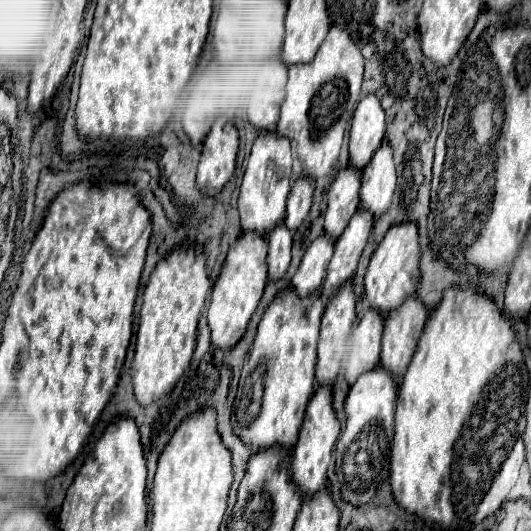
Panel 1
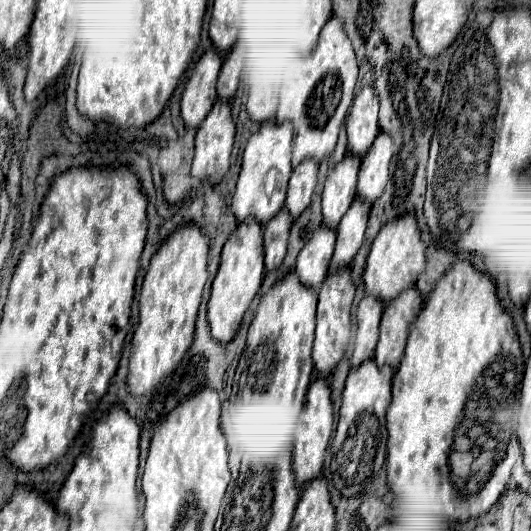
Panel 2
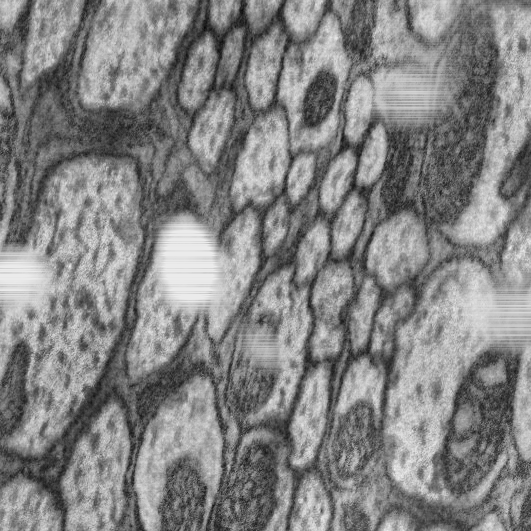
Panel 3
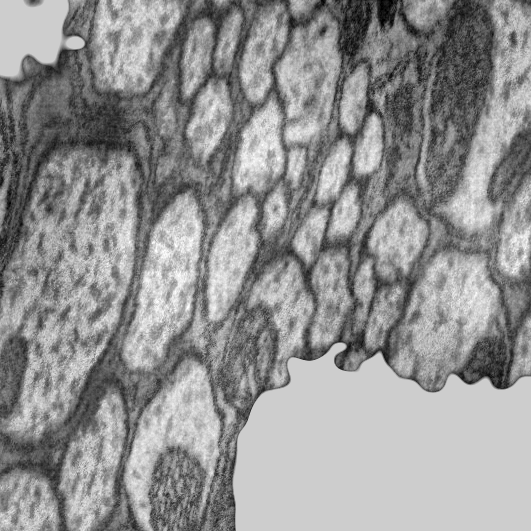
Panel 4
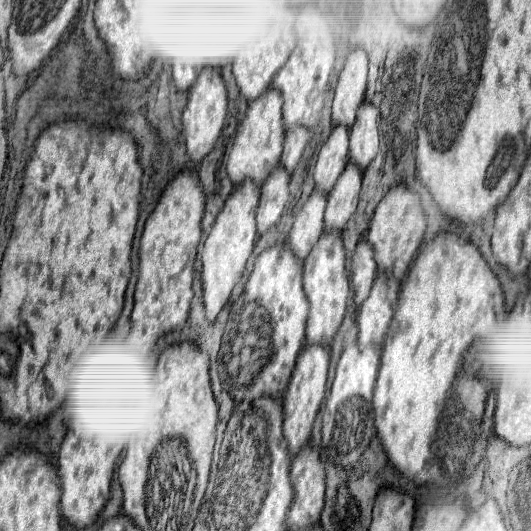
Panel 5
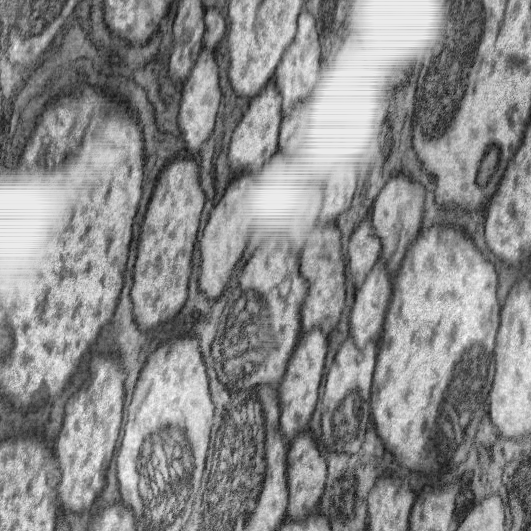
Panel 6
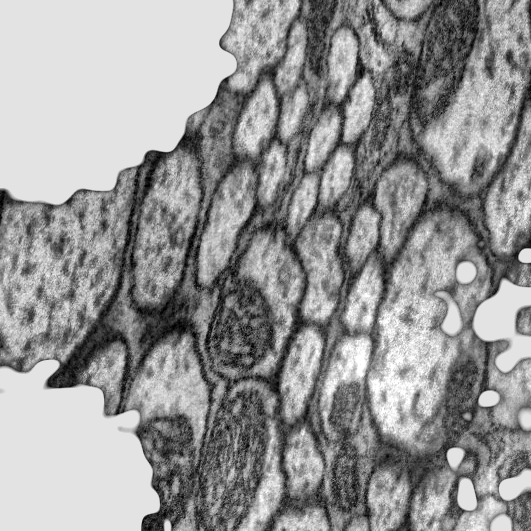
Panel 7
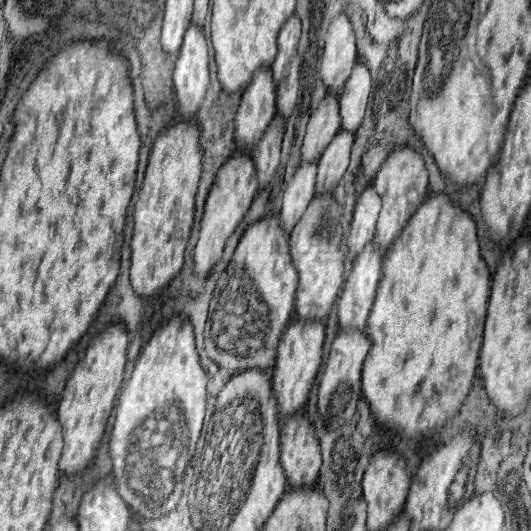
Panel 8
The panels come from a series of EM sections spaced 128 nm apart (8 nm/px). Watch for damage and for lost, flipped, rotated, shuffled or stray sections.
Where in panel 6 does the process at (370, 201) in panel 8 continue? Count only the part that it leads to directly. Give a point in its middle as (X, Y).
(364, 249)

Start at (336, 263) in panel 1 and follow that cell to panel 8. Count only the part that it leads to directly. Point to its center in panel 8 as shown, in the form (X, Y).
(333, 162)

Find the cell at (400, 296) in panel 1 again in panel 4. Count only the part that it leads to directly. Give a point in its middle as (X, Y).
(399, 235)

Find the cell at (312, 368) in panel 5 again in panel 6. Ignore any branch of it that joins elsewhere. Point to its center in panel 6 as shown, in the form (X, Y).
(299, 391)

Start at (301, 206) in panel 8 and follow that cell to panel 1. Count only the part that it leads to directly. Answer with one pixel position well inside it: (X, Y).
(313, 268)

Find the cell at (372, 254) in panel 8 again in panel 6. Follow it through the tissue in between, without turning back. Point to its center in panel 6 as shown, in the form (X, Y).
(370, 303)

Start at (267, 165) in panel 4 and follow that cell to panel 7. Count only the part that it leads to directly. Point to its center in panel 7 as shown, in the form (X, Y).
(257, 126)

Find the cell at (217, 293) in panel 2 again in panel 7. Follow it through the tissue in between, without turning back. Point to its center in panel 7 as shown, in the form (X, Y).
(233, 203)

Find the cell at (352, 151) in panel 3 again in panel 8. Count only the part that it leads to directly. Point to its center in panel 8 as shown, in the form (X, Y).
(325, 122)

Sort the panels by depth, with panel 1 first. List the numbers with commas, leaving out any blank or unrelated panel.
1, 2, 3, 4, 5, 6, 7, 8

